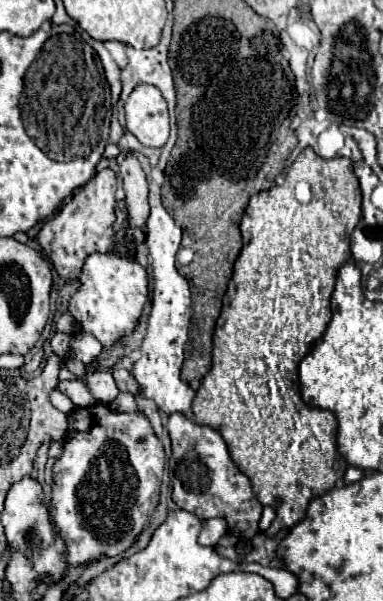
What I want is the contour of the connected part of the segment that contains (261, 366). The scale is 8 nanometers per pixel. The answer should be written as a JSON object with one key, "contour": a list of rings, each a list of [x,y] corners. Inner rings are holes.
{"contour":[[[305,148],[297,156],[297,160],[291,164],[283,186],[275,186],[271,190],[265,190],[265,192],[259,192],[259,194],[251,196],[251,200],[247,204],[247,210],[243,214],[243,220],[241,220],[241,232],[245,236],[243,238],[243,250],[241,250],[241,254],[239,254],[239,258],[237,258],[237,262],[233,266],[233,278],[231,278],[225,298],[223,298],[223,310],[221,310],[221,316],[217,320],[215,334],[213,334],[213,366],[211,366],[209,374],[201,380],[201,388],[197,390],[197,396],[193,400],[193,414],[195,414],[197,422],[203,424],[203,426],[209,426],[213,430],[219,430],[219,434],[227,442],[227,448],[231,452],[233,462],[251,480],[257,500],[263,506],[271,506],[275,510],[275,520],[269,526],[269,530],[265,532],[267,536],[273,536],[273,534],[277,534],[283,528],[291,528],[291,526],[299,524],[305,518],[305,512],[307,512],[307,506],[309,506],[311,498],[319,496],[319,494],[325,494],[327,486],[335,488],[337,480],[341,480],[341,474],[343,474],[343,470],[347,466],[345,458],[337,450],[337,418],[335,418],[335,414],[329,412],[329,410],[319,410],[319,408],[307,406],[303,402],[301,394],[299,394],[299,362],[301,362],[301,354],[309,354],[311,352],[313,342],[317,342],[323,336],[323,332],[325,332],[325,328],[327,328],[327,324],[331,320],[329,298],[331,298],[333,288],[335,288],[335,276],[337,276],[337,270],[345,262],[351,260],[349,238],[347,237],[361,218],[361,192],[359,192],[359,182],[357,182],[355,174],[353,174],[353,162],[349,158],[327,160],[327,188],[325,188],[325,178],[323,178],[323,172],[325,172],[323,166],[325,166],[325,160],[321,156],[317,156],[311,148]],[[301,180],[307,180],[311,184],[311,188],[313,188],[313,200],[309,204],[301,204],[295,198],[295,184],[301,182]]]}

